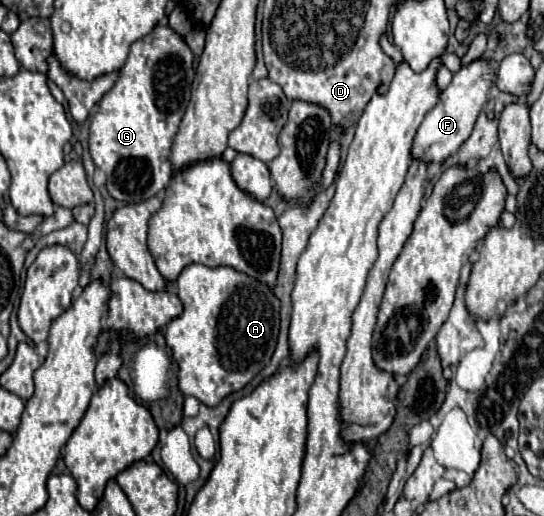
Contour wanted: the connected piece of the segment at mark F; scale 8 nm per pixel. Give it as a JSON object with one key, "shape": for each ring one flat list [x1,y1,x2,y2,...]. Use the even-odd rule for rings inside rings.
{"shape":[[473,61,471,65,463,67,459,73,453,75,449,87,441,93,437,105,427,113,427,117,423,119,423,123,415,133,415,139,411,145,413,159,433,165,433,163,443,163,447,157,457,153,461,143,469,139,469,133,473,131,473,125,477,121,477,115,487,103,491,77,493,77,493,71,487,61]]}

